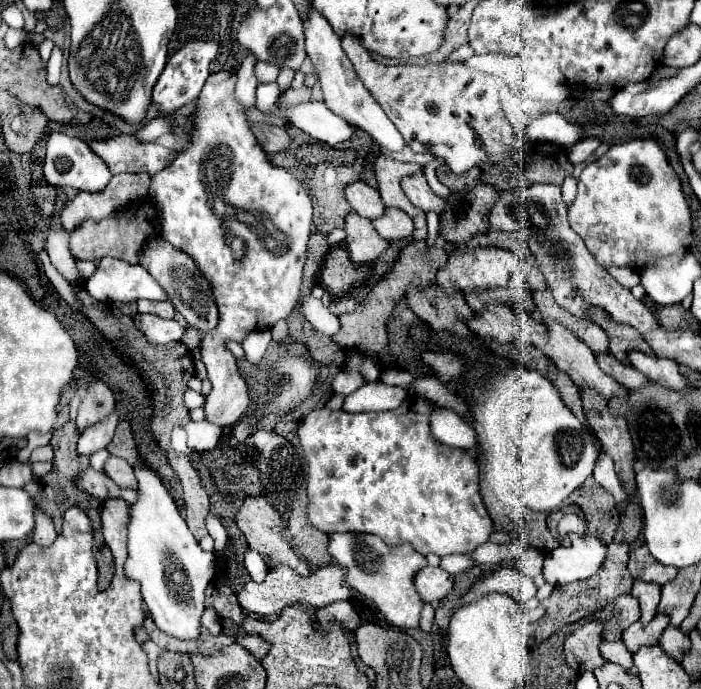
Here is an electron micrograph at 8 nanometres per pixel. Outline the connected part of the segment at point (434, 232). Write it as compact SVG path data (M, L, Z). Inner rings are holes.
M430 211L426 213L427 227L428 227L428 238L427 245L429 248L434 247L439 237L439 217Z

